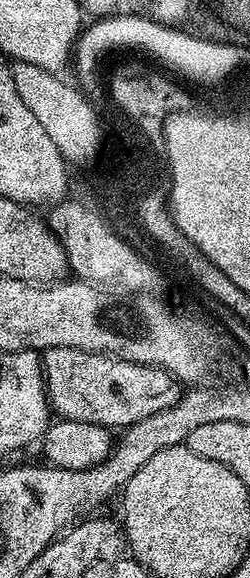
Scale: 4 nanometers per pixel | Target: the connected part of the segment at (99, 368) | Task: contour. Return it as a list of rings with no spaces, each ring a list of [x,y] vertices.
[[[57,346],[41,351],[40,357],[42,371],[46,377],[46,399],[50,402],[51,411],[58,418],[98,423],[111,428],[125,428],[138,420],[152,416],[153,413],[160,412],[163,408],[170,408],[182,393],[181,383],[166,370],[124,361],[103,351],[77,350]]]

